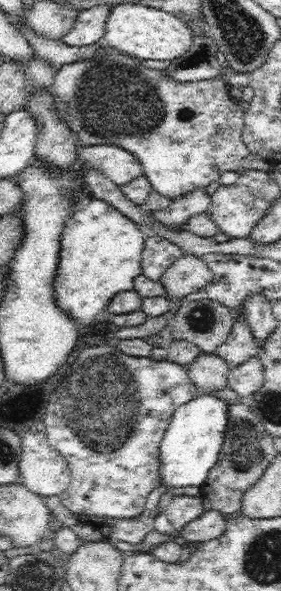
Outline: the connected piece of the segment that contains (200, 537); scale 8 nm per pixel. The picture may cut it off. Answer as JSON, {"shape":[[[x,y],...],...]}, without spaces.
{"shape":[[[218,510],[204,511],[198,518],[189,522],[180,535],[190,542],[206,542],[224,534],[226,518]]]}

